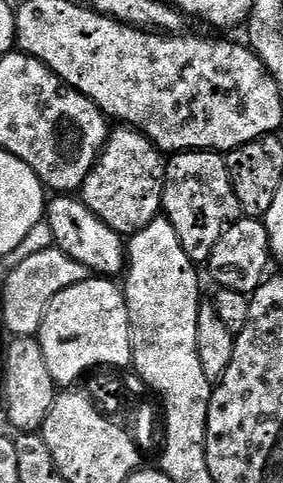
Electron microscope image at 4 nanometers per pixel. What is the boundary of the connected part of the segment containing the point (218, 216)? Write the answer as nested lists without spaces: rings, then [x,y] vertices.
[[[182,151],[173,154],[167,160],[168,172],[164,182],[164,202],[162,215],[174,225],[174,233],[178,233],[178,241],[182,249],[197,265],[207,264],[210,253],[214,253],[214,245],[218,245],[218,237],[226,233],[226,229],[241,218],[240,202],[232,188],[228,176],[228,165],[223,154],[215,151]]]

